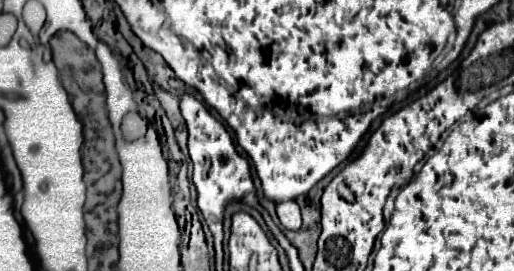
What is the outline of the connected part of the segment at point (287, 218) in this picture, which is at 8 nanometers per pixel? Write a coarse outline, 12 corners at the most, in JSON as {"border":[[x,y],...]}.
{"border":[[294,200],[276,206],[286,230],[302,226],[300,206]]}

